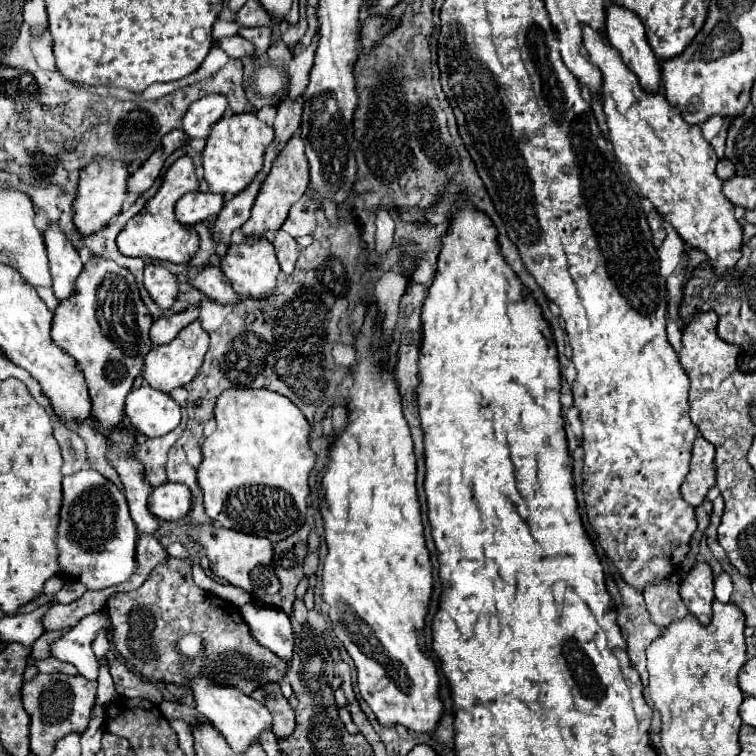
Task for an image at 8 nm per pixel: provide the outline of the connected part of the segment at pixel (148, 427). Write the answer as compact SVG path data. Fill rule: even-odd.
M149 385L133 389L125 401L125 413L129 421L145 437L159 437L173 431L181 421L179 403L163 391Z

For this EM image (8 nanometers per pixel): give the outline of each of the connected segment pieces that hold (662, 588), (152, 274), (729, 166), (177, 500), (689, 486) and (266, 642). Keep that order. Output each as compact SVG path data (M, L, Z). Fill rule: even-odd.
M673 575L673 579L665 579L665 583L655 583L653 587L647 587L643 591L647 611L651 615L651 621L657 627L669 627L669 623L685 619L689 613L681 595L679 595L679 577Z
M149 263L145 267L145 281L143 281L149 297L161 307L169 309L173 299L177 297L177 277L161 265Z
M723 157L723 159L717 163L717 175L719 175L723 181L735 175L735 167L733 167L733 163L731 163L727 157Z
M163 483L151 491L149 509L161 521L179 521L191 509L191 491L187 485Z
M697 437L693 443L691 471L681 485L681 493L689 505L697 507L705 501L713 485L715 485L715 447L703 437Z
M247 603L241 607L241 615L251 629L251 635L277 657L287 663L293 659L293 631L289 617L283 611L273 611L273 607L257 607L257 603Z

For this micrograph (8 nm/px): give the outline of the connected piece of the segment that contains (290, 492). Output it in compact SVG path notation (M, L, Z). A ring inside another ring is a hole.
M225 389L215 405L217 429L205 437L203 461L197 467L197 483L203 491L205 513L221 527L247 535L267 537L277 543L305 523L309 471L315 465L315 453L309 449L309 423L303 413L283 395L267 389Z

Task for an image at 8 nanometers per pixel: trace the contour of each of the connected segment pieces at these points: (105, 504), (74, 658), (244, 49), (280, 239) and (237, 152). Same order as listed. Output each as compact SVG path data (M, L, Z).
M95 469L63 477L63 505L59 511L57 549L61 577L83 583L91 591L119 585L127 581L135 569L135 545L139 541L137 527L129 517L125 493Z
M91 613L85 615L71 631L61 635L57 641L51 643L51 657L67 661L77 667L77 671L87 679L97 679L99 661L91 651L91 641L97 631L107 627L105 613Z
M233 35L233 37L221 37L217 39L217 45L229 55L229 57L251 57L253 55L253 45L243 39L241 35Z
M277 231L275 239L273 239L273 245L275 245L275 251L277 251L277 259L279 259L281 271L285 275L289 275L293 271L293 267L295 267L297 255L299 255L295 239L289 233L285 233L285 231Z
M241 113L219 119L207 137L203 149L203 177L213 193L239 193L263 167L263 149L273 141L273 129L253 113Z

